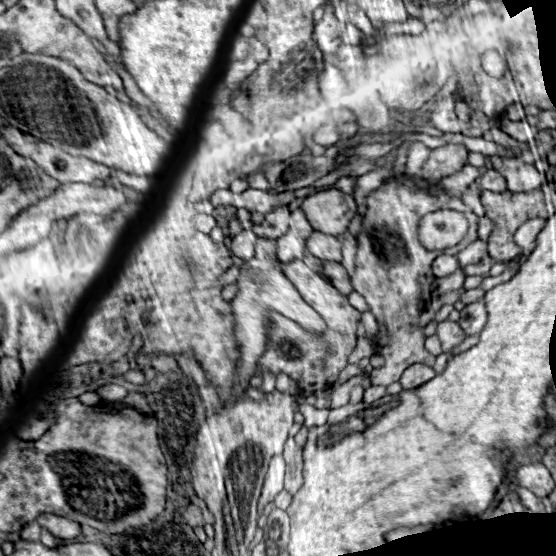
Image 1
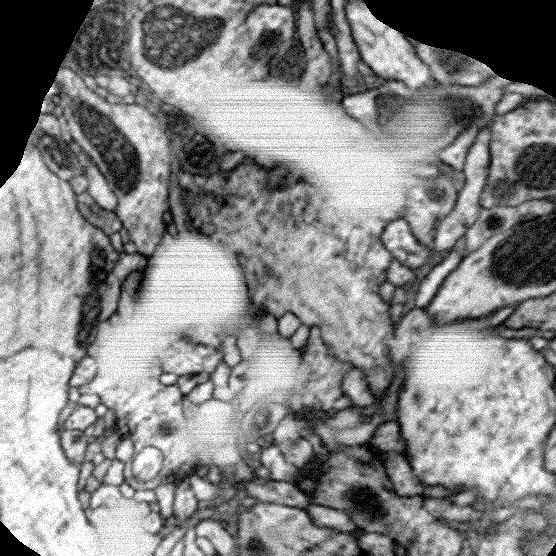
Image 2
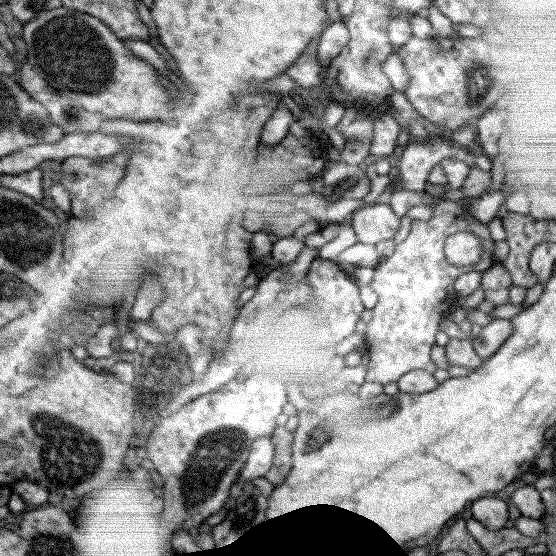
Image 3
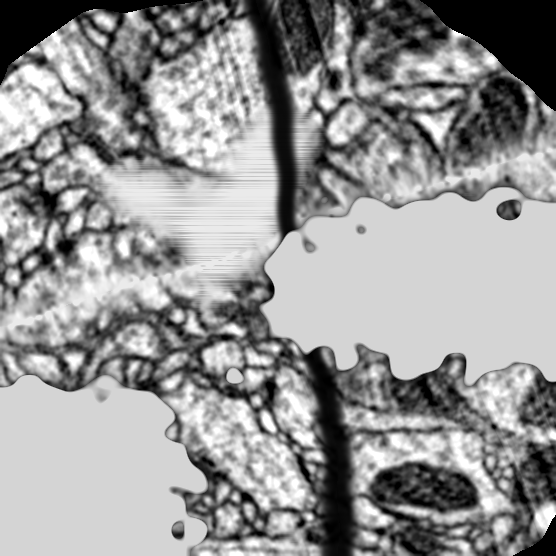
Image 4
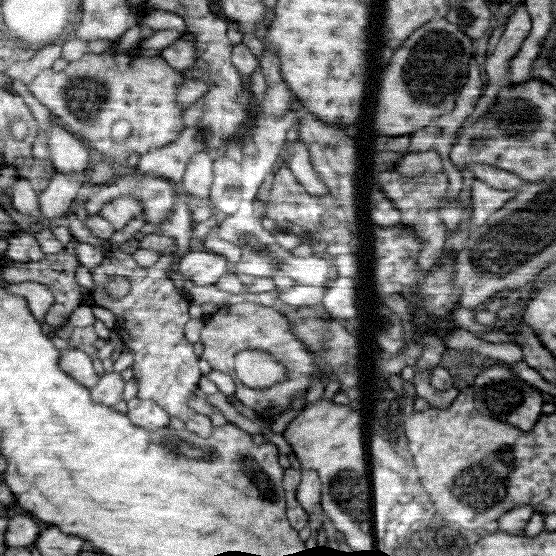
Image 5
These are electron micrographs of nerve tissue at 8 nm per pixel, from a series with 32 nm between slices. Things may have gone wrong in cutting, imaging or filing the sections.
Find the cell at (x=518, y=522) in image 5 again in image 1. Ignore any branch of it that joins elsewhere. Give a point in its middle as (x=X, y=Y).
(x=65, y=529)

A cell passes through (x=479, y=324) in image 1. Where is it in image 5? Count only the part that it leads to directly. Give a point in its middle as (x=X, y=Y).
(x=73, y=362)

